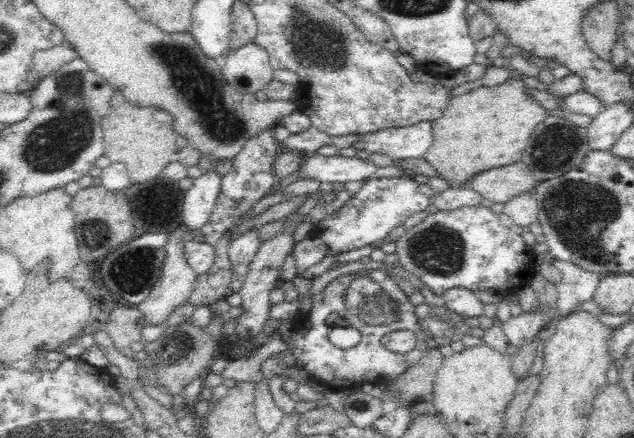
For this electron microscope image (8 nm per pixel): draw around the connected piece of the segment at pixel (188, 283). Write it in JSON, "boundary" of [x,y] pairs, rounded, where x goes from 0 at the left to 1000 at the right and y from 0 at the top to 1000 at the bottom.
{"boundary":[[[289,514],[278,518],[276,527],[270,530],[260,559],[260,587],[257,587],[254,632],[241,651],[237,674],[224,692],[213,696],[219,705],[219,712],[226,712],[233,740],[251,742],[281,699],[297,701],[300,694],[298,678],[301,676],[301,664],[304,664],[312,626],[308,623],[308,616],[298,605],[293,589],[290,559],[298,543],[301,541],[293,537],[293,523]]]}

